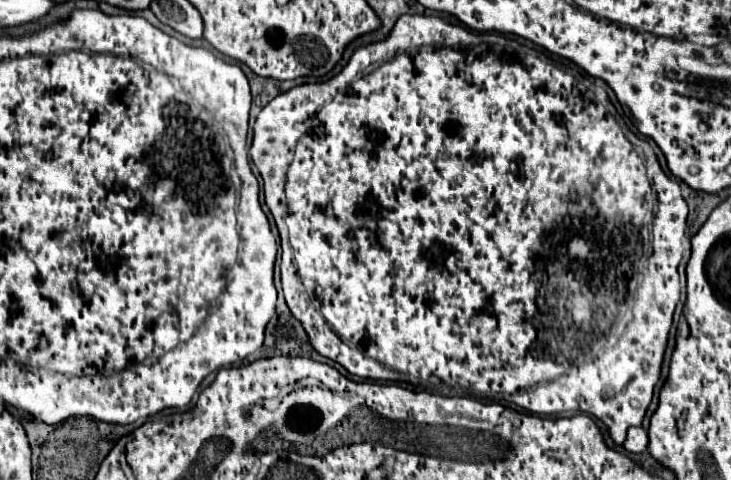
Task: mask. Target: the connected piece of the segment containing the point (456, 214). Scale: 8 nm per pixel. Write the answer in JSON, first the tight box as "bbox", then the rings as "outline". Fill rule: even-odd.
{"bbox":[250,15,688,445],"outline":[[[402,15],[386,41],[356,49],[348,65],[336,77],[326,83],[306,83],[294,87],[272,99],[256,117],[250,157],[262,175],[264,201],[276,221],[282,239],[280,271],[284,271],[282,291],[286,305],[290,307],[292,315],[304,325],[312,347],[320,355],[340,363],[352,375],[376,381],[408,383],[414,389],[428,389],[434,395],[482,397],[486,393],[504,393],[510,395],[510,401],[514,401],[518,407],[535,415],[551,416],[552,413],[562,411],[588,413],[596,419],[602,419],[602,423],[610,427],[612,439],[622,445],[628,427],[642,425],[642,419],[654,395],[654,387],[660,379],[662,359],[672,327],[672,313],[676,309],[676,303],[680,301],[680,283],[676,269],[684,253],[682,243],[688,217],[688,205],[682,199],[680,185],[662,171],[652,147],[646,141],[637,140],[627,129],[623,119],[608,113],[590,89],[586,93],[586,87],[580,85],[574,75],[570,75],[562,67],[552,65],[536,49],[494,33],[474,35],[464,27],[450,25],[434,15]],[[286,203],[288,227],[284,225],[282,213],[286,209]],[[654,205],[656,211],[652,219]],[[374,209],[378,213],[372,227],[372,223],[366,223],[366,219],[370,219],[370,211]],[[650,225],[654,225],[652,251],[648,251]],[[572,237],[582,237],[590,245],[590,253],[586,259],[570,257],[568,243]],[[638,265],[646,265],[646,275],[642,277],[642,287],[636,287],[632,293],[630,279],[638,271]],[[554,375],[556,383],[548,383]]]}

